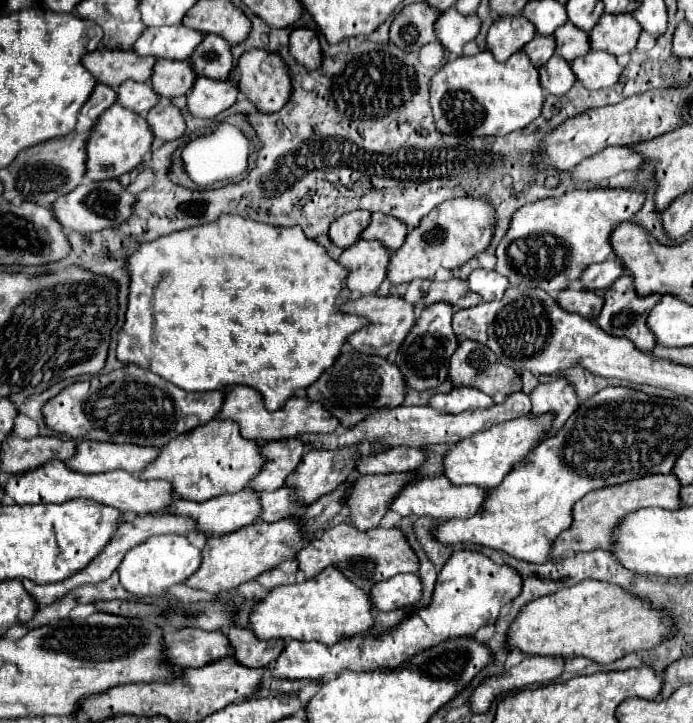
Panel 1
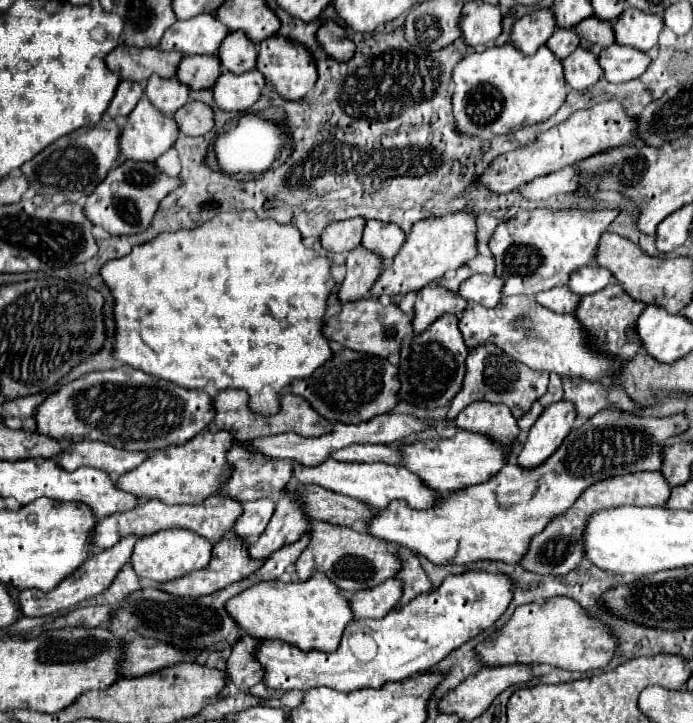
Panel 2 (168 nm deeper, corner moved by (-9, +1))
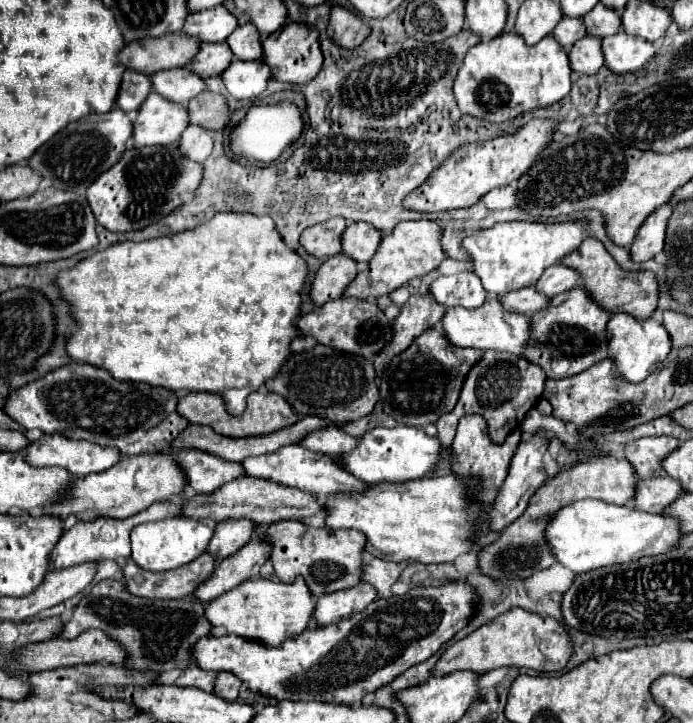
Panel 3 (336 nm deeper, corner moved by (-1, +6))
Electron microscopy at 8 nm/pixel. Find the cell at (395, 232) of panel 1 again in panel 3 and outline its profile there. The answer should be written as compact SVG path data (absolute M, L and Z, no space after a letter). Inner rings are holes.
M354 222L342 234L342 250L358 264L368 264L382 242L382 232L368 222Z

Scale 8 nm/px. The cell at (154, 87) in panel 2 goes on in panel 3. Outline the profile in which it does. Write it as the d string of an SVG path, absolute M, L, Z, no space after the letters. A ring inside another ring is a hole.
M172 68L154 72L150 80L152 90L156 90L162 98L176 104L188 104L198 92L204 90L204 80L192 76L190 68Z

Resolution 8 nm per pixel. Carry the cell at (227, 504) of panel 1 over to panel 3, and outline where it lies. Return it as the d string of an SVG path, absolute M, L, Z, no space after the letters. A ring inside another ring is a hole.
M156 502L152 506L148 506L146 510L128 516L128 518L106 518L100 516L96 520L90 522L76 522L70 530L66 530L60 538L60 542L54 548L54 556L52 558L52 566L54 568L66 568L66 566L74 566L74 564L82 564L86 560L100 560L100 558L120 558L120 556L130 556L130 530L142 522L156 522L156 520L164 520L164 518L180 518L182 516L182 504L174 504L174 502Z

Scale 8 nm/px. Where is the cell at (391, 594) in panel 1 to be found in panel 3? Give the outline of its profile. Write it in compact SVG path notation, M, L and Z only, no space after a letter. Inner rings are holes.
M362 582L354 588L324 594L316 602L314 620L318 626L336 624L344 618L350 618L356 612L362 612L374 600L376 600L376 588L366 582Z

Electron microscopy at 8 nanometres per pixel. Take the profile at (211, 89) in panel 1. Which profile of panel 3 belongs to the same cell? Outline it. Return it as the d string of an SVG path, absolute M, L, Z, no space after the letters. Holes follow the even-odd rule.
M232 60L230 68L222 72L222 80L232 98L256 98L266 90L270 78L270 68L262 60Z

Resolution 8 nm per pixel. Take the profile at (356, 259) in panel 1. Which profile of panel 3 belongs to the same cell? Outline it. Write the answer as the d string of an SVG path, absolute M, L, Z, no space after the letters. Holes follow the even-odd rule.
M344 252L330 256L318 270L314 282L312 282L312 300L316 306L326 304L330 298L340 298L346 290L346 286L356 278L358 264L350 260Z

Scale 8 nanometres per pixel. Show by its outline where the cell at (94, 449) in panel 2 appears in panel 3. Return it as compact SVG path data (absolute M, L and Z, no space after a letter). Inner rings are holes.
M44 434L26 450L26 462L38 468L62 466L74 476L104 472L118 464L116 448L102 448L86 440L70 440L62 434Z

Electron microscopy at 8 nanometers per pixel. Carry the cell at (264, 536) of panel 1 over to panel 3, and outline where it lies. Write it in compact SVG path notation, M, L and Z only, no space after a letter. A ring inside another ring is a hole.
M204 552L198 560L186 564L186 568L176 568L174 572L146 572L138 568L132 560L122 570L124 584L130 592L144 598L186 598L196 592L196 588L212 576L218 560Z

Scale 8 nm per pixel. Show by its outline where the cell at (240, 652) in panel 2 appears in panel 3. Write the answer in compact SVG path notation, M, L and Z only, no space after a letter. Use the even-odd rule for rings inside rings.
M218 672L214 694L216 694L216 696L222 696L222 698L226 698L226 700L236 700L236 698L238 698L240 686L242 686L242 682L238 680L236 674L230 674L230 672Z

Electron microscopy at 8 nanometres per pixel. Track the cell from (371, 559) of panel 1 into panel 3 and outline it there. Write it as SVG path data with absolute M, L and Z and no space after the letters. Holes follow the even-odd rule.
M282 520L270 524L262 532L272 542L270 562L282 582L294 582L296 576L304 576L314 598L336 592L342 588L352 588L362 582L362 554L366 546L366 536L354 530L330 530L330 528L310 528L298 520Z

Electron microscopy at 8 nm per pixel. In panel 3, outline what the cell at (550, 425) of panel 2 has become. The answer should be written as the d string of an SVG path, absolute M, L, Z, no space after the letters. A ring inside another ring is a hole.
M536 430L530 438L522 438L516 452L514 452L514 458L510 462L510 468L508 468L508 476L496 496L496 502L494 502L494 508L490 510L490 528L492 532L502 532L508 524L512 524L518 516L522 516L522 512L526 510L530 498L536 494L536 490L546 482L546 470L544 470L544 464L542 464L542 456L544 452L548 450L550 446L550 434L546 430Z

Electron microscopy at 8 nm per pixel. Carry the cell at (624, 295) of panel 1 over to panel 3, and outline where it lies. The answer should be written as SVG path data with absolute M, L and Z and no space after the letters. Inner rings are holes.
M580 286L562 292L552 298L548 308L532 316L534 340L530 340L530 352L526 352L526 358L538 364L552 380L580 374L608 356L606 324L610 318L612 314L604 312L604 308Z

